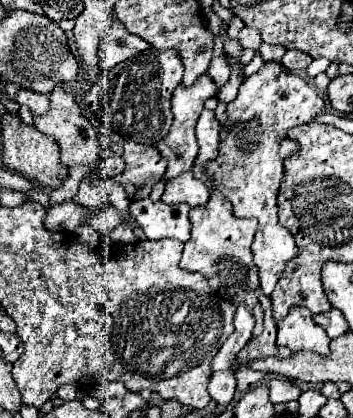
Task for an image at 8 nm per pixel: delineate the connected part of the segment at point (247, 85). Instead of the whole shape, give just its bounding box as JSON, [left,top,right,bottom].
[191,63,325,297]

